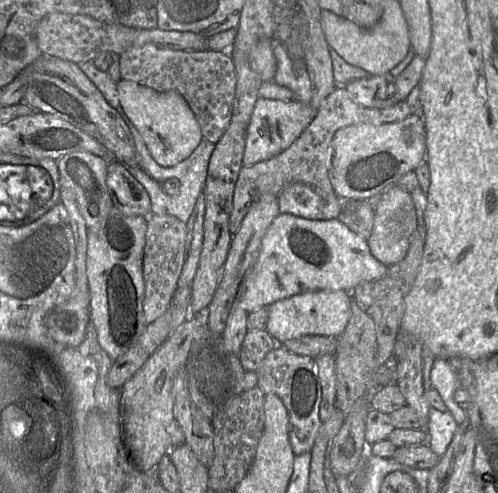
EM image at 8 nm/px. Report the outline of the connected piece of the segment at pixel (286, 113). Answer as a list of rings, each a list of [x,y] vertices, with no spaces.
[[[258,98],[247,128],[243,166],[268,160],[286,150],[311,123],[316,111],[310,104],[295,99],[288,101]]]

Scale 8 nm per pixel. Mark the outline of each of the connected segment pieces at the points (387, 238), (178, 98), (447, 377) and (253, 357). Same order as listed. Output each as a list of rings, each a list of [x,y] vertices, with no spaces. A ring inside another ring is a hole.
[[[395,184],[386,188],[380,193],[379,202],[374,207],[373,228],[366,240],[371,254],[387,267],[400,262],[417,227],[418,219],[411,194]]]
[[[131,80],[116,84],[120,104],[142,136],[152,158],[163,167],[186,159],[203,139],[200,126],[184,97],[177,91],[157,91]]]
[[[435,359],[430,371],[432,388],[442,397],[448,412],[454,417],[458,426],[466,420],[464,410],[454,400],[454,392],[460,386],[455,369],[445,359]]]
[[[248,330],[239,353],[244,371],[256,371],[267,353],[277,346],[266,330]]]

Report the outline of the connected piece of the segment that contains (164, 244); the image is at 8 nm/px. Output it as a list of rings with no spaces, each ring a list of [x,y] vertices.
[[[152,213],[147,217],[146,241],[143,253],[143,279],[145,288],[143,311],[148,324],[163,315],[171,304],[184,264],[186,237],[186,223],[178,218]]]

